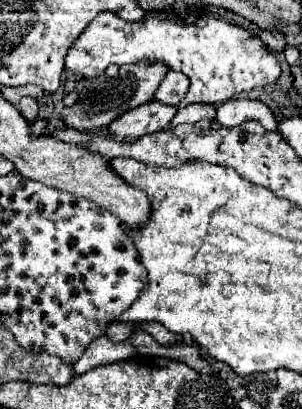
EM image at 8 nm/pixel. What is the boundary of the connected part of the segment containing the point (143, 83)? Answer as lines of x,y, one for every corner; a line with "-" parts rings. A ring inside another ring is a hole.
140,60
136,64
124,64
124,66
120,66
120,72
116,78
104,80
104,84
100,82
98,86
90,88
88,92
80,88
78,90
78,102
72,108
66,108
62,118
64,118
66,126
76,128
76,130
96,130
96,128
108,126
120,114
124,114
124,112
128,112
140,104
150,102
166,74
168,74
168,66
162,64
160,60
156,60
156,62

